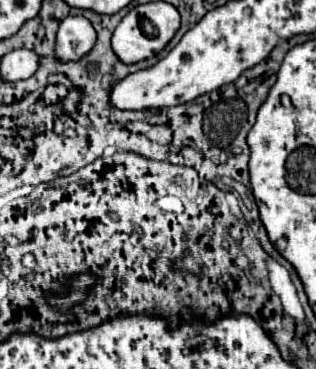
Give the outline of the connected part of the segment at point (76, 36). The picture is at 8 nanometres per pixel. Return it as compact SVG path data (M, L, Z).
M67 17L61 21L55 41L55 59L71 63L83 59L95 45L95 29L85 17Z

